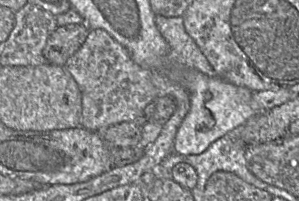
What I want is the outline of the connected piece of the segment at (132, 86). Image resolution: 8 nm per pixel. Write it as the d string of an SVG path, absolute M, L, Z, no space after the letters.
M91 29L82 46L63 66L76 81L82 97L80 125L91 131L135 121L143 109L157 99L152 71L136 64L127 49L107 31Z

